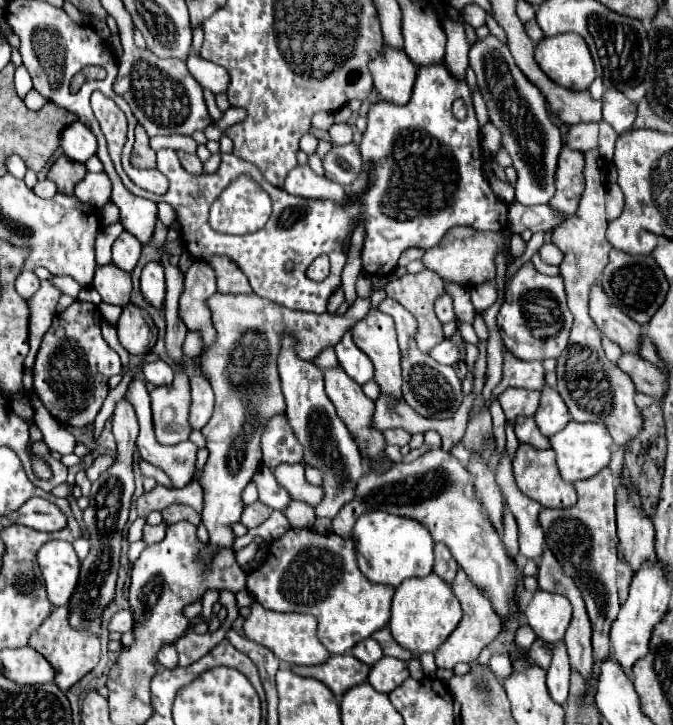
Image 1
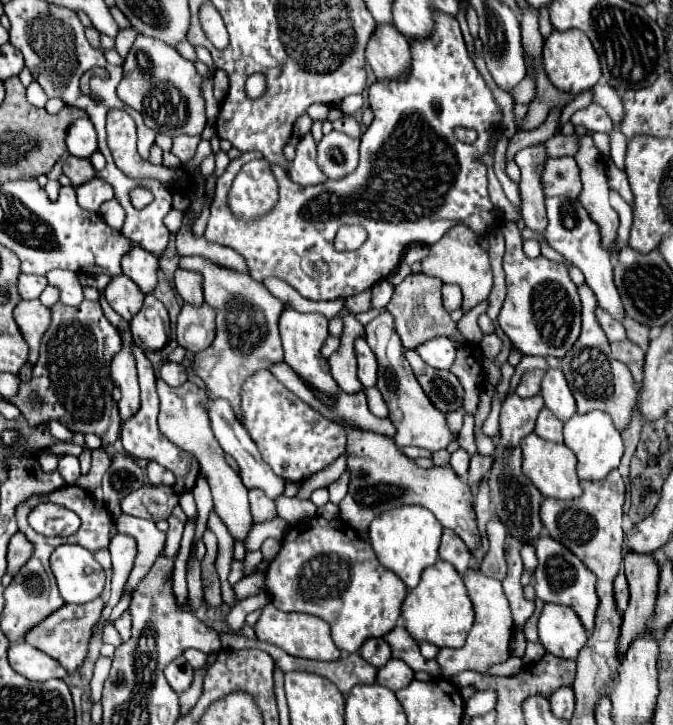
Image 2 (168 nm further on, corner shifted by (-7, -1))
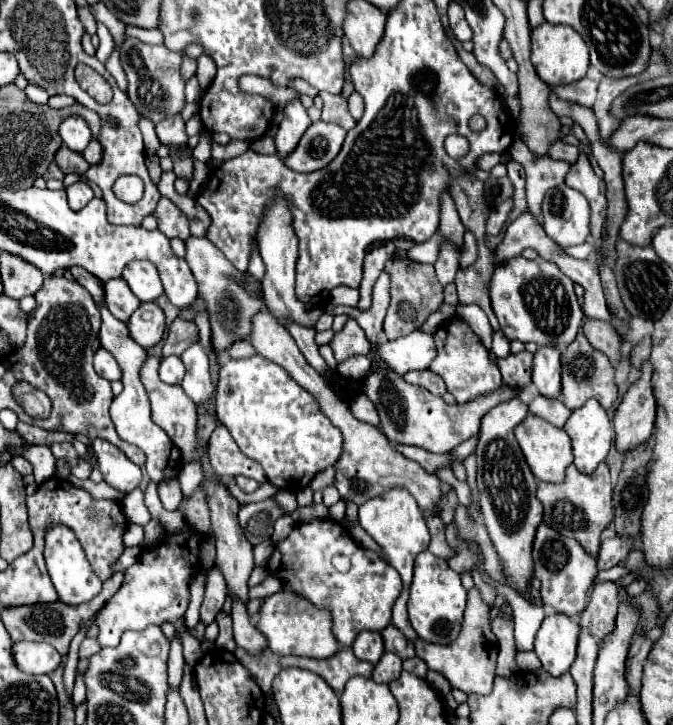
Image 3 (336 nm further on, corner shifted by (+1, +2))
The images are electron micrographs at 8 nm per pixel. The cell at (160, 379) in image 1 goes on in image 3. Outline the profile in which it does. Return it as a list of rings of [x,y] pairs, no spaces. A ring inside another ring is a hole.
[[[168,356],[162,358],[160,364],[160,378],[166,384],[180,384],[184,378],[184,364],[180,362],[178,356]]]

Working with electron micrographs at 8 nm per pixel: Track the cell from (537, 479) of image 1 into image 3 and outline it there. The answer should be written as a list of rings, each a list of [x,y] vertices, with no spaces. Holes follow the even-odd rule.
[[[528,414],[520,426],[516,426],[516,438],[518,444],[526,456],[526,462],[534,476],[544,482],[562,482],[564,480],[564,470],[572,464],[572,448],[570,448],[570,438],[562,428],[552,426],[550,422],[544,422],[542,418],[536,418],[534,414]]]

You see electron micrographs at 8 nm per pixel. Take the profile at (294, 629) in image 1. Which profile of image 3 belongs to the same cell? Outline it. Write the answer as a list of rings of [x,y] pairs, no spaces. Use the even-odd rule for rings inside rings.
[[[280,590],[264,598],[260,608],[258,630],[268,638],[268,646],[274,654],[280,656],[310,656],[310,658],[328,658],[336,654],[338,642],[332,634],[332,614],[324,608],[316,608],[306,602],[304,596],[292,594],[292,590]]]

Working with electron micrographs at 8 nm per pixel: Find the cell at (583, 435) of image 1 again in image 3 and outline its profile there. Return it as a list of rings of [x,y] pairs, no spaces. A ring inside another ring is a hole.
[[[588,400],[582,408],[574,410],[564,424],[564,430],[572,438],[574,466],[584,474],[590,474],[604,462],[612,448],[614,428],[606,410],[596,400]]]

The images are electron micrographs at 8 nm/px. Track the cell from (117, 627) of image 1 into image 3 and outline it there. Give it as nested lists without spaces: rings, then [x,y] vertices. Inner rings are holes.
[[[86,638],[82,644],[80,644],[80,650],[78,650],[78,658],[88,658],[92,654],[96,654],[100,650],[98,642],[94,638]]]

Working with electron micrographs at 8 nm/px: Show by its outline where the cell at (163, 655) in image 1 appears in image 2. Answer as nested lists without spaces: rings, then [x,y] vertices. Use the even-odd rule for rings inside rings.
[[[176,657],[176,661],[172,661],[164,669],[164,675],[176,693],[182,693],[192,683],[192,667],[188,665],[188,661],[184,657]]]

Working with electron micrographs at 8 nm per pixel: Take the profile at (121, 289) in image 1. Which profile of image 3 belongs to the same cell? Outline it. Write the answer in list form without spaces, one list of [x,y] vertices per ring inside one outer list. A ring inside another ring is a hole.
[[[116,278],[116,280],[110,280],[104,284],[104,290],[106,290],[106,304],[108,304],[108,310],[118,318],[118,320],[128,320],[134,310],[142,304],[130,290],[130,286],[122,280],[122,278]]]

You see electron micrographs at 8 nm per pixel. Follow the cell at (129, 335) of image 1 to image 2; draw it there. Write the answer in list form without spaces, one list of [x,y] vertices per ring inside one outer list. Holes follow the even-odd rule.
[[[146,295],[142,309],[130,321],[134,343],[144,349],[144,353],[158,351],[168,341],[164,321],[160,319],[160,307],[162,303],[154,295]]]

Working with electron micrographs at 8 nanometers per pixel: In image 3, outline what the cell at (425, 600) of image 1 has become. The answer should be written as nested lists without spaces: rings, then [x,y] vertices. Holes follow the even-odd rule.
[[[424,550],[414,562],[414,580],[408,598],[408,618],[416,634],[434,644],[450,644],[456,640],[466,606],[466,590],[460,582],[460,574],[454,572],[444,558]]]

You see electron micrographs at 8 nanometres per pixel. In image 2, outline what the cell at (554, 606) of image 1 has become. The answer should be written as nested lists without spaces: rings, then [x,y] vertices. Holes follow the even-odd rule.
[[[546,603],[540,613],[538,635],[544,649],[562,659],[576,659],[588,639],[576,611],[566,605],[552,603]]]

